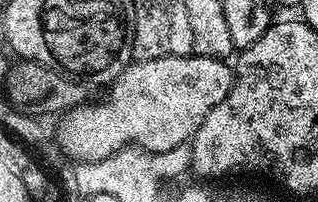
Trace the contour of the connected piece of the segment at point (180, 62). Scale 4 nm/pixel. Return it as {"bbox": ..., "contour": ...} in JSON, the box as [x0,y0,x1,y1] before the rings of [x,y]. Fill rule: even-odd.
{"bbox":[61,53,235,163],"contour":[[[196,53],[186,55],[166,55],[158,59],[132,61],[118,78],[109,83],[110,95],[106,102],[91,101],[71,109],[62,119],[61,149],[71,159],[79,163],[99,162],[112,156],[118,150],[125,150],[131,144],[137,144],[144,150],[164,152],[177,146],[185,146],[194,137],[194,133],[204,124],[208,112],[228,96],[234,84],[235,71],[229,61],[220,58],[204,58]]]}

